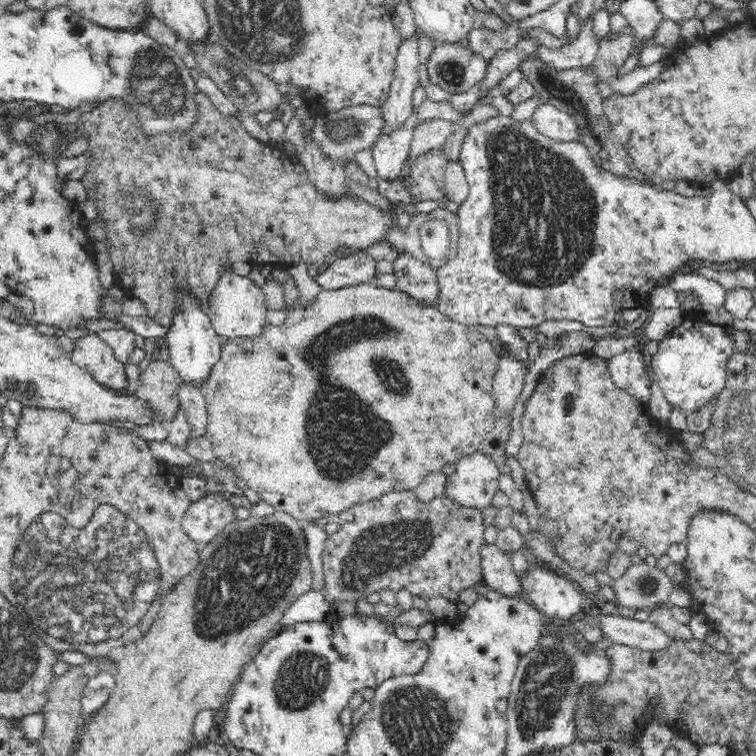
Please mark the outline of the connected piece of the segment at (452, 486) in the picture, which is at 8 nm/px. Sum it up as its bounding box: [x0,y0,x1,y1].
[443,452,499,510]

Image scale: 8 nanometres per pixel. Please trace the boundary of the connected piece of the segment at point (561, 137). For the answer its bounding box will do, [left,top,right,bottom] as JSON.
[530,100,579,142]

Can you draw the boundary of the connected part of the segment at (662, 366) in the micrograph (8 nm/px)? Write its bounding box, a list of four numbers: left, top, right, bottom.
[649,320,736,415]

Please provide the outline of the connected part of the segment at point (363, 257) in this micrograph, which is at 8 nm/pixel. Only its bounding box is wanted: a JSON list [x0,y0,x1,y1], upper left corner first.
[316,248,380,290]

